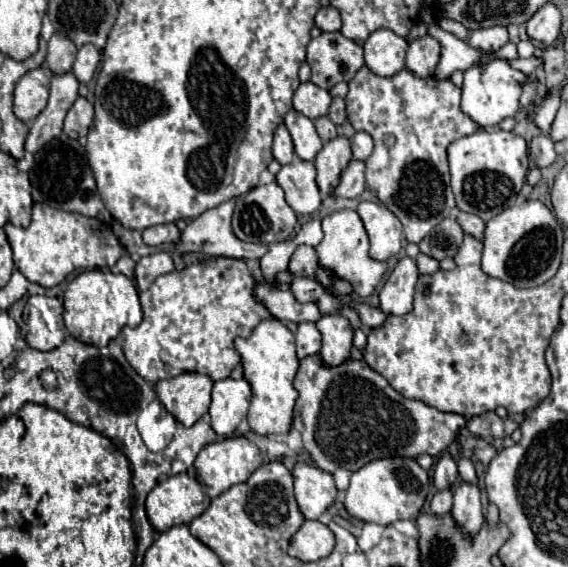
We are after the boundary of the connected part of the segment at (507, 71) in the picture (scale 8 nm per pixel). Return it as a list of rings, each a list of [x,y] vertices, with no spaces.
[[[491,60],[489,64],[473,66],[465,70],[461,110],[481,128],[495,128],[501,120],[505,120],[507,116],[515,116],[521,110],[519,96],[523,82],[527,82],[527,76],[519,70],[513,70],[505,60]]]

